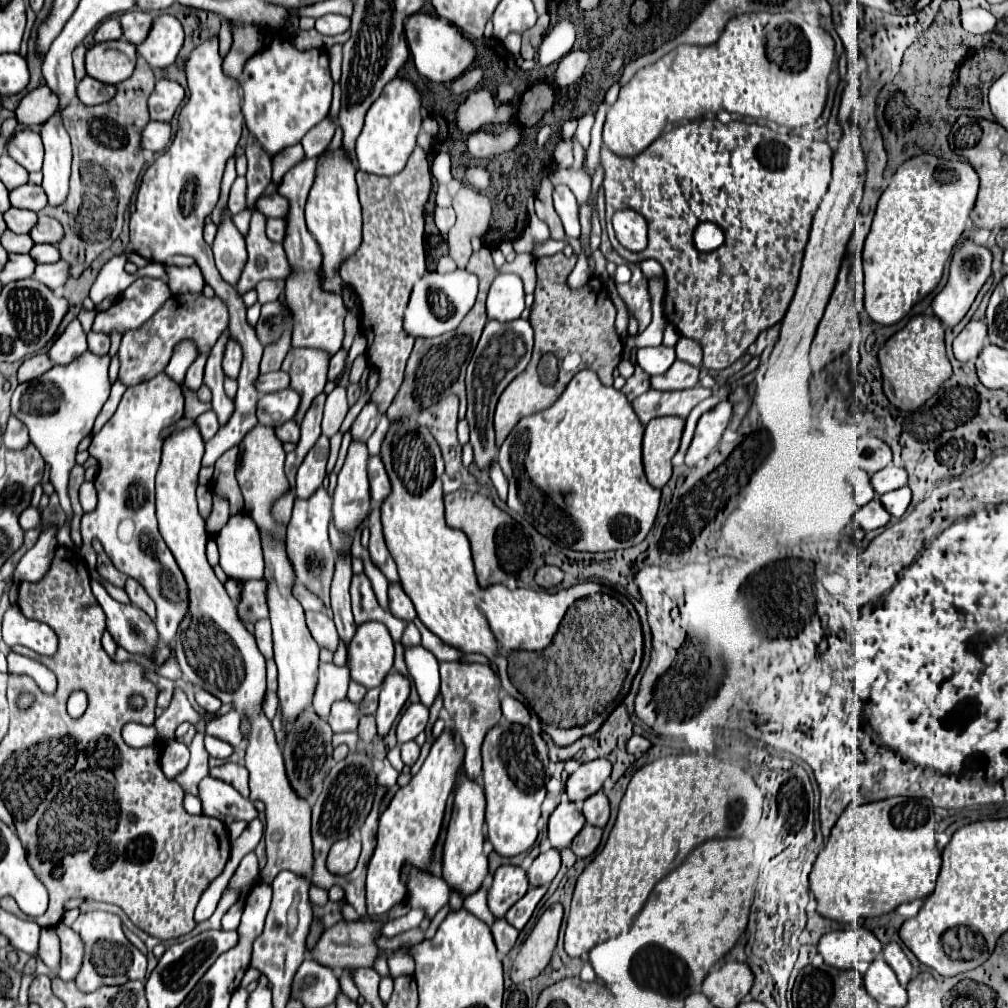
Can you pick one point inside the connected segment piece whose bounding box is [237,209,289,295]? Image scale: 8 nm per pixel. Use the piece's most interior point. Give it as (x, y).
(267, 260)

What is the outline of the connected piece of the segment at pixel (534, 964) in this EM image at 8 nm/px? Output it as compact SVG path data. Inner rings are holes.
M555 903L551 905L533 927L531 935L521 945L521 951L517 953L511 969L513 983L523 983L527 979L535 979L551 959L551 953L557 945L559 929L563 923L563 905Z

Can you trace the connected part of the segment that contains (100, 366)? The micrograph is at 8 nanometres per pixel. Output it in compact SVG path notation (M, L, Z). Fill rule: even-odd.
M87 351L81 357L77 357L75 361L71 361L69 365L57 365L51 371L47 371L45 375L37 377L35 381L19 383L11 397L11 413L19 421L25 423L25 427L29 429L31 443L39 449L41 457L51 467L51 483L55 487L55 493L59 495L61 507L68 518L59 529L57 539L59 545L68 548L74 547L69 527L73 513L69 497L67 497L69 471L75 465L77 445L81 443L83 437L87 437L91 433L101 407L109 399L111 383L107 379L107 369L109 369L109 355L99 357L99 355L93 355L91 351Z

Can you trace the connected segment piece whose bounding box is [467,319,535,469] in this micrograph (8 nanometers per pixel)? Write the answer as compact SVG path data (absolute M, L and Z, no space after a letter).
M525 319L499 323L499 321L487 321L481 341L469 361L467 367L467 421L471 425L471 445L475 451L475 463L479 467L489 467L491 461L495 461L495 433L493 433L493 413L495 405L501 397L501 393L507 389L507 385L525 371L525 367L531 361L533 353L533 327Z

